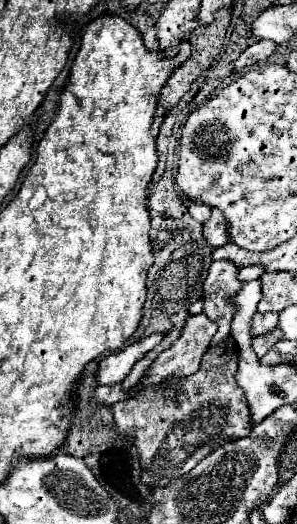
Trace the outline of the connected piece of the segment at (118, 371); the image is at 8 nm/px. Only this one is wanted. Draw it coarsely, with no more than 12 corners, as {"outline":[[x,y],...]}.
{"outline":[[162,334],[142,338],[106,356],[96,370],[96,386],[120,384]]}

